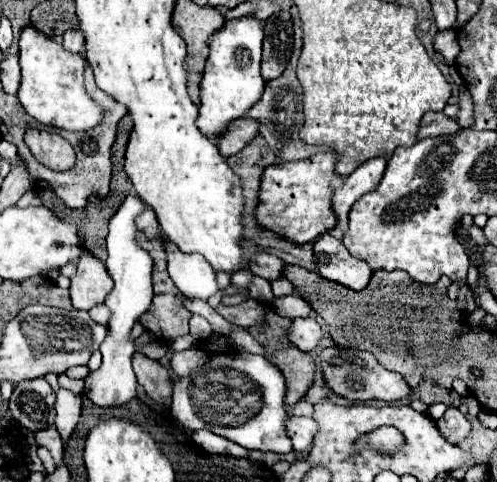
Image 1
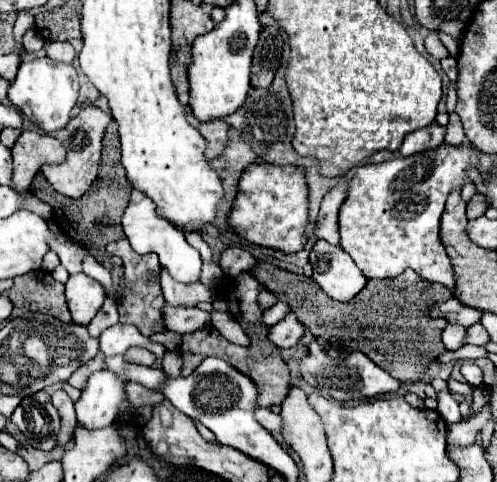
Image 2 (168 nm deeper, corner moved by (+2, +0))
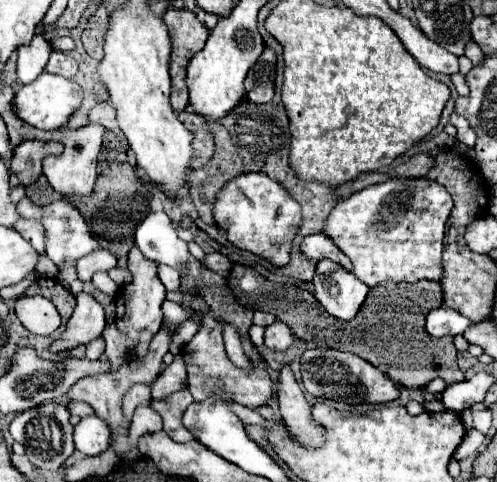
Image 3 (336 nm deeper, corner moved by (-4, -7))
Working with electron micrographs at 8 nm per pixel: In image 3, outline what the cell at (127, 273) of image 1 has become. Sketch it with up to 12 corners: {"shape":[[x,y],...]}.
{"shape":[[98,416],[74,426],[74,446],[86,456],[108,448],[110,426]]}

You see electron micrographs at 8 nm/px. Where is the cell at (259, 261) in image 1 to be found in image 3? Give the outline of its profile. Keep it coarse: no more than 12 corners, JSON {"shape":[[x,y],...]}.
{"shape":[[220,252],[206,256],[206,268],[230,274],[232,260]]}

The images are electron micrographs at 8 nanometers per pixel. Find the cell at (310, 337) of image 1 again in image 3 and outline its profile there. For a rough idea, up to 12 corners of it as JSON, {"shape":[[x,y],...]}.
{"shape":[[276,320],[266,328],[264,344],[274,352],[286,352],[294,334]]}

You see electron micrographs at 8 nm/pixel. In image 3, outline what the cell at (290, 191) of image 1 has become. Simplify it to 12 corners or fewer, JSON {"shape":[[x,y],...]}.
{"shape":[[244,172],[214,218],[234,246],[290,262],[302,210],[280,182]]}

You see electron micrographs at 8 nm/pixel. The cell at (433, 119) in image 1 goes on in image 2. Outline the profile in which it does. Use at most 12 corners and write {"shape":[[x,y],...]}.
{"shape":[[432,123],[410,133],[398,153],[402,157],[442,145],[444,127]]}

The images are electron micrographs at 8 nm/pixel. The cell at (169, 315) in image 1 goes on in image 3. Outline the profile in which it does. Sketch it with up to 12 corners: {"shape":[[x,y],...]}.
{"shape":[[138,248],[134,280],[116,296],[116,326],[128,348],[146,356],[162,326],[166,288]]}

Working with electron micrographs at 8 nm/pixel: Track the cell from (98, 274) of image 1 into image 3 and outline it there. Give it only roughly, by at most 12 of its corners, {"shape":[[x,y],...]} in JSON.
{"shape":[[76,296],[66,332],[52,352],[72,350],[98,338],[106,326],[102,304]]}

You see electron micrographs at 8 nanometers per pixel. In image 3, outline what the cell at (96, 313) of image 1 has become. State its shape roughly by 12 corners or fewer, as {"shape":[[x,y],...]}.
{"shape":[[104,338],[86,344],[86,356],[98,360],[104,354]]}

